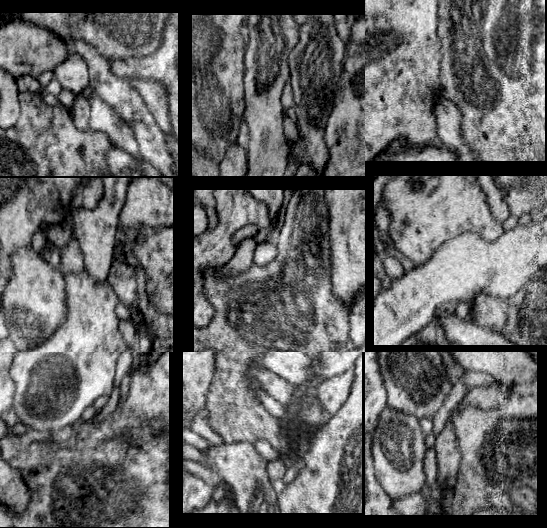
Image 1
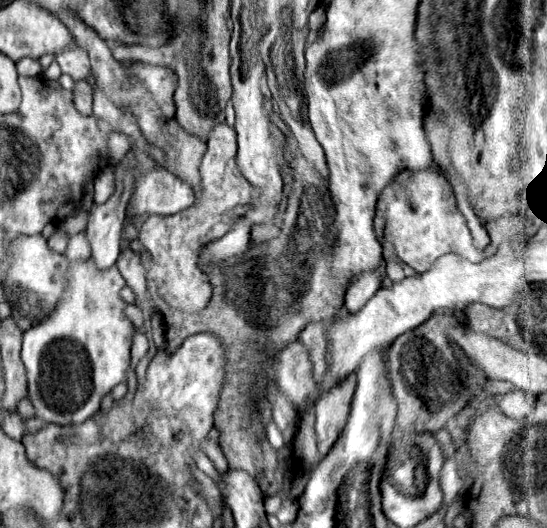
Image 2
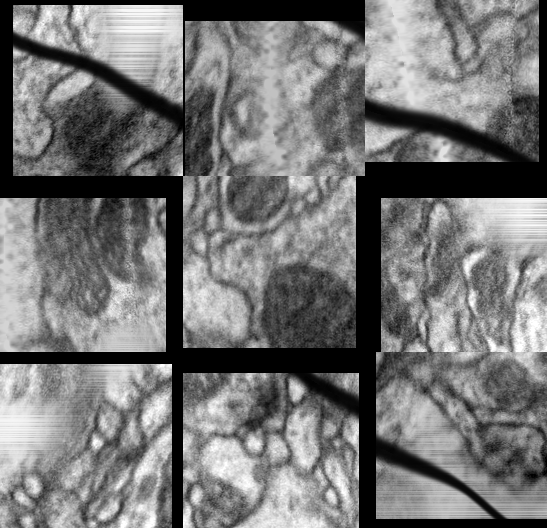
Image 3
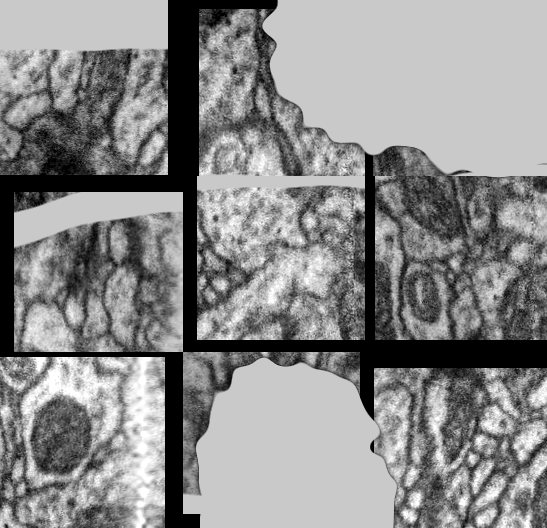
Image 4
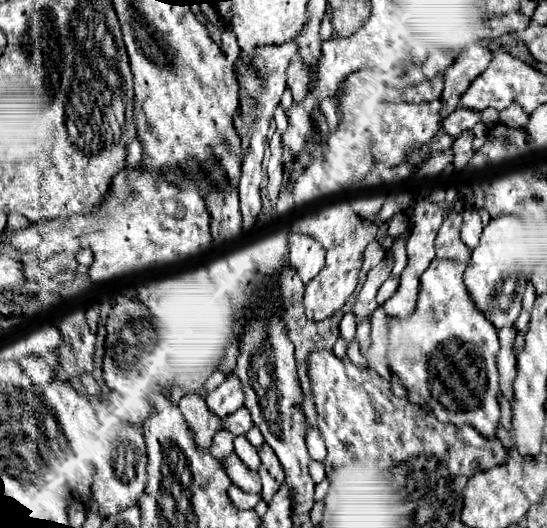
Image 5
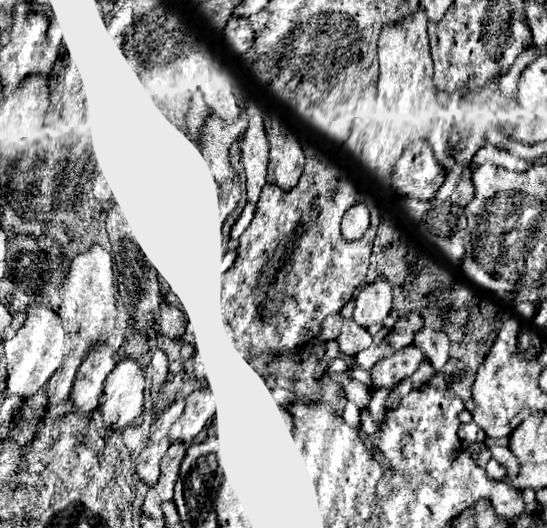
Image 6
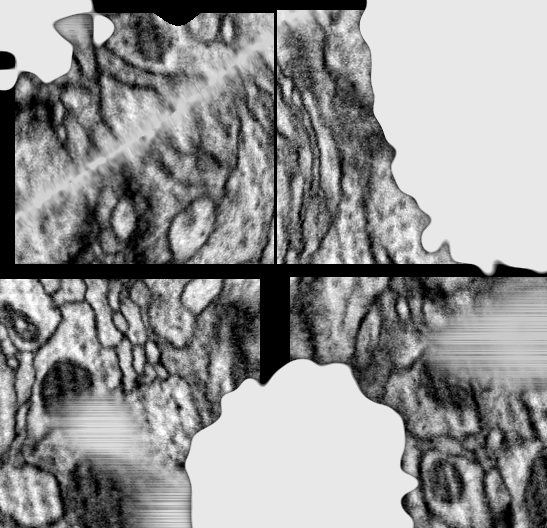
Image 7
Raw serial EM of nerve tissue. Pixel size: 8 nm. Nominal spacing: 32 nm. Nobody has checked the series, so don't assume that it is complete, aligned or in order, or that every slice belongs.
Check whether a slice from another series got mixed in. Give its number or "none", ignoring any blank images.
6

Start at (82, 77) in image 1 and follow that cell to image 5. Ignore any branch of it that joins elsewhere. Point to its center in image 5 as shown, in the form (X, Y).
(460, 121)

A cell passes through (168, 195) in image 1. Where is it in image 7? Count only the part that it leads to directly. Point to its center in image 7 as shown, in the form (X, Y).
(190, 232)

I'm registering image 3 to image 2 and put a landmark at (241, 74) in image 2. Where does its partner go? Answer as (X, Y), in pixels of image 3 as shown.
(436, 291)

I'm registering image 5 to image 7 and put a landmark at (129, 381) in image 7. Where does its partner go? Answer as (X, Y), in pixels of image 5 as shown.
(379, 362)

